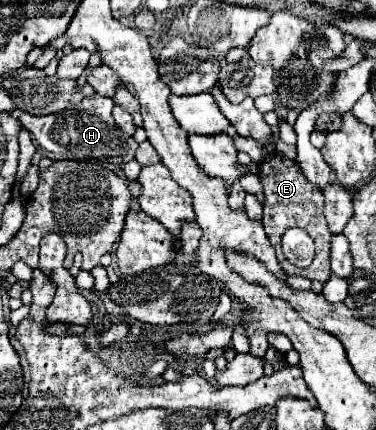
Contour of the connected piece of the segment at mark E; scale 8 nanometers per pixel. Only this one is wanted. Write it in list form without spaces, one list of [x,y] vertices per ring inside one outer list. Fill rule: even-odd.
[[[271,153],[261,161],[259,181],[263,185],[263,195],[265,195],[265,201],[263,201],[263,207],[265,207],[263,209],[263,227],[265,227],[265,233],[267,233],[269,241],[273,243],[273,247],[277,251],[279,265],[285,269],[287,275],[301,275],[301,277],[307,277],[307,279],[317,279],[321,283],[327,281],[329,275],[331,275],[331,269],[329,269],[331,231],[329,231],[327,221],[323,217],[323,193],[321,193],[321,189],[315,187],[313,183],[309,183],[307,177],[303,175],[303,171],[299,169],[299,165],[293,159],[283,157],[281,153]],[[289,227],[305,229],[311,235],[311,239],[315,241],[315,261],[305,269],[295,267],[281,253],[281,235]]]

